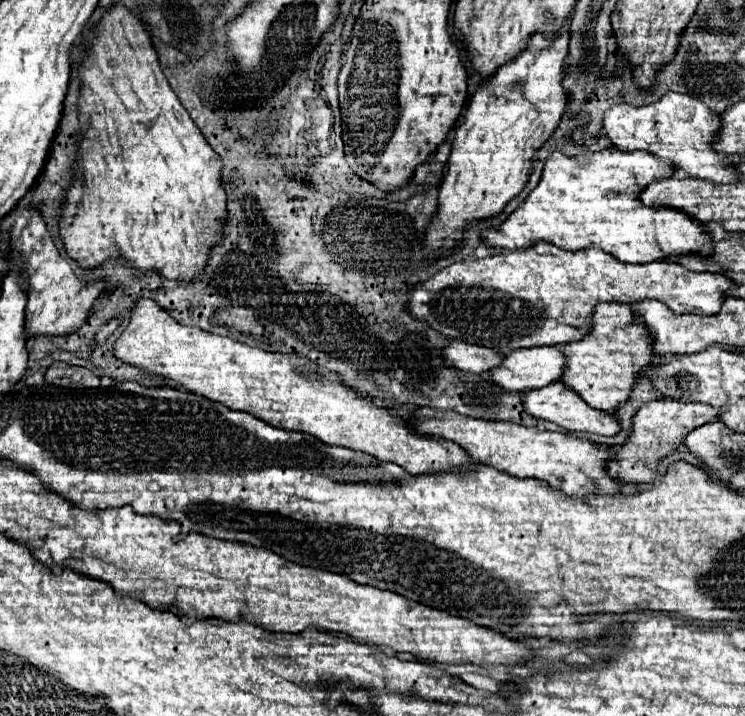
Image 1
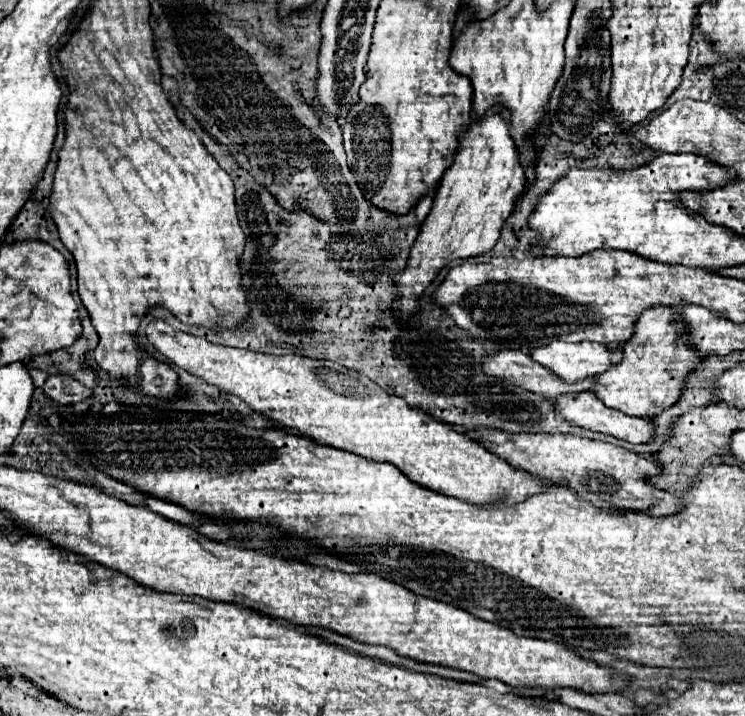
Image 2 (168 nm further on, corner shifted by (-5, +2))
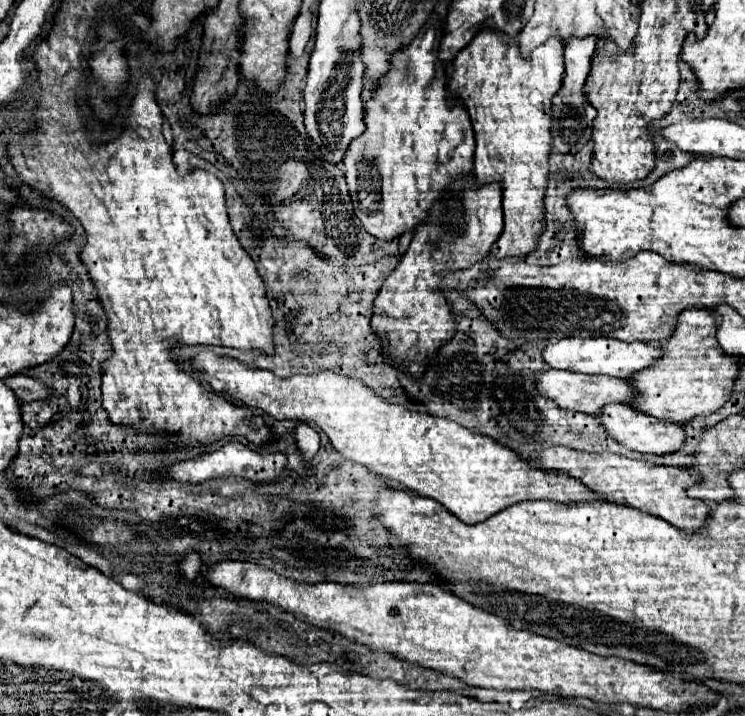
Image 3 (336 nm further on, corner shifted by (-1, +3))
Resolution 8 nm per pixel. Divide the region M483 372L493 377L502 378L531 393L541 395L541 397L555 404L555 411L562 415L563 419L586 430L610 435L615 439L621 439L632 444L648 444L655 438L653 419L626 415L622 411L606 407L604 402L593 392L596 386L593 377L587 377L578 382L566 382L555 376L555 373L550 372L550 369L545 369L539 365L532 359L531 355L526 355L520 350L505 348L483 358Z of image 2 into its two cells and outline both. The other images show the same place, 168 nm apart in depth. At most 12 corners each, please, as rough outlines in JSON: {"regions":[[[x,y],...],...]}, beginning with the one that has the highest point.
{"regions":[[[520,350],[483,358],[483,372],[553,403],[593,392],[596,381],[563,381]],[[594,392],[562,395],[563,419],[632,444],[655,438],[653,419],[606,407]]]}

